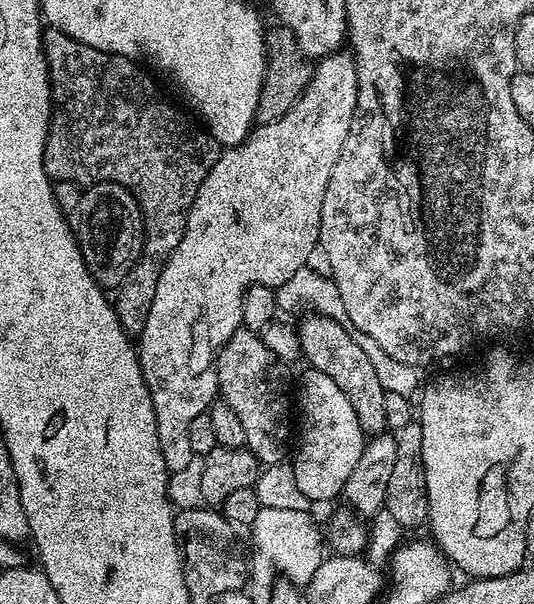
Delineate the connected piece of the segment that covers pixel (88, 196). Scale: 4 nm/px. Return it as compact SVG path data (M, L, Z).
M98 182L94 186L87 187L80 195L78 208L70 211L70 225L86 268L98 285L105 288L119 286L122 279L140 261L140 251L144 249L144 215L140 212L136 197L125 186L120 186L117 182Z

